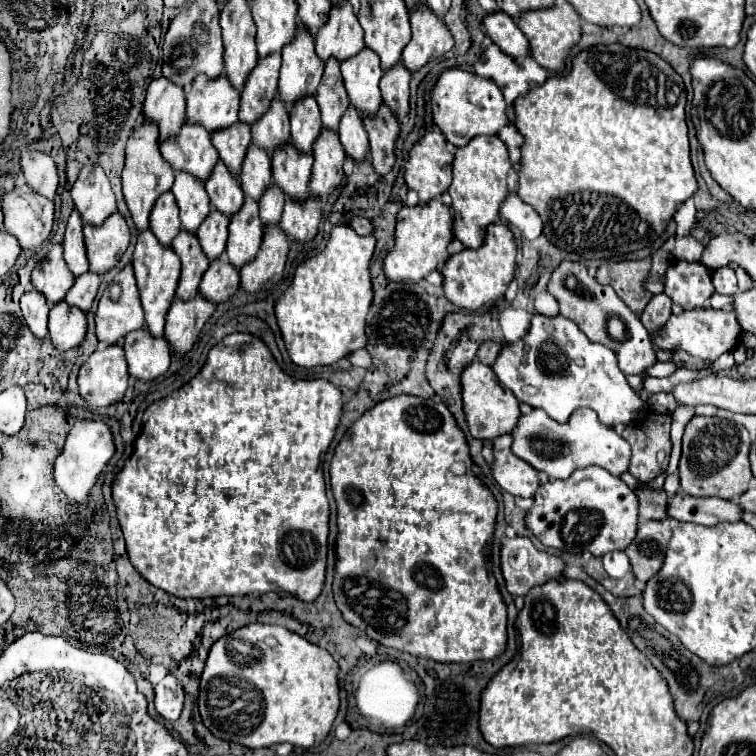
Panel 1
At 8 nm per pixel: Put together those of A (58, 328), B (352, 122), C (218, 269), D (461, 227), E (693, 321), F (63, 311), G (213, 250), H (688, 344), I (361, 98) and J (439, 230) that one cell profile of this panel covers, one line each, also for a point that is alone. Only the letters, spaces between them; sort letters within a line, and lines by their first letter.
A F
B
C
D
E H
G
I
J

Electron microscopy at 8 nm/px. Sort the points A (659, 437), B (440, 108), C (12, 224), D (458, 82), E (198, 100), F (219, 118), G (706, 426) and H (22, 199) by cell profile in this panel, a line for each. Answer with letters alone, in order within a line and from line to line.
A
B D
C H
E F
G

